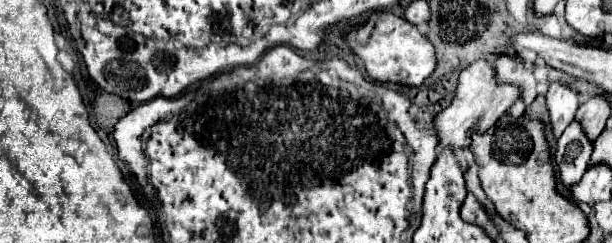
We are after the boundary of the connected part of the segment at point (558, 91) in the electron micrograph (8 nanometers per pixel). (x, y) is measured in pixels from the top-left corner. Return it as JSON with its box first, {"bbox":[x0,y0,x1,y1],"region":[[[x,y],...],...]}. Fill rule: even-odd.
{"bbox":[546,83,578,139],"region":[[[552,83],[546,93],[546,107],[552,123],[552,133],[558,139],[562,131],[574,121],[574,111],[578,109],[578,93],[560,83]]]}

